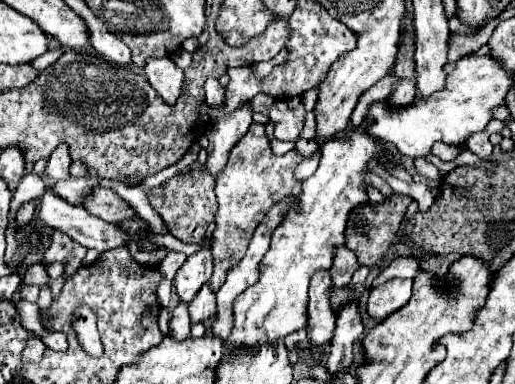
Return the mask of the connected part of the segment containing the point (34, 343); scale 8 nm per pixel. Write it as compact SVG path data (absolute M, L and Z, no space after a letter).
M29 338L21 360L23 362L39 362L43 358L43 352L45 352L45 344L39 338Z

